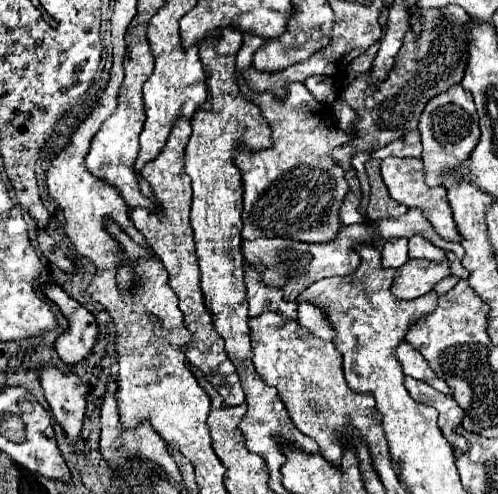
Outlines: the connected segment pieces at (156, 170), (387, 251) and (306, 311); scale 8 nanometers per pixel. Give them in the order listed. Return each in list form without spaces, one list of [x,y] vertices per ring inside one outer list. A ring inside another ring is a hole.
[[[181,119],[179,123],[175,123],[173,133],[167,139],[165,149],[161,151],[161,155],[151,161],[149,165],[145,165],[143,169],[143,177],[151,183],[161,209],[159,211],[145,211],[145,209],[135,209],[131,211],[131,221],[135,225],[135,229],[145,237],[147,245],[153,249],[153,253],[161,259],[163,267],[169,273],[169,287],[175,291],[175,295],[179,297],[179,309],[185,317],[187,327],[193,331],[193,341],[195,341],[195,349],[201,355],[191,355],[189,363],[197,369],[203,371],[203,375],[209,377],[219,377],[219,383],[215,385],[217,393],[223,397],[223,405],[225,407],[235,407],[245,403],[245,395],[237,377],[237,371],[233,367],[233,363],[229,361],[225,349],[223,349],[223,339],[221,335],[217,335],[215,327],[213,327],[213,317],[209,313],[209,309],[205,307],[205,299],[203,299],[203,291],[201,291],[201,273],[199,273],[199,265],[197,265],[197,255],[195,255],[195,241],[193,241],[193,231],[189,225],[189,209],[191,209],[191,179],[189,175],[183,171],[183,151],[185,145],[191,137],[191,125],[187,119]]]
[[[393,239],[385,243],[383,247],[383,267],[387,269],[399,269],[407,263],[407,241],[405,239]]]
[[[299,301],[299,309],[297,309],[297,323],[301,323],[301,327],[309,329],[313,335],[321,337],[321,339],[329,339],[333,341],[335,331],[333,325],[329,323],[329,317],[325,315],[325,311],[317,309],[313,303],[305,303]]]

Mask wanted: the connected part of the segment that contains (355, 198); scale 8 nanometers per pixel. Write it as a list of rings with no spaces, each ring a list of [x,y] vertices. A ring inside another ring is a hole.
[[[351,189],[349,195],[345,197],[341,205],[341,223],[343,225],[353,225],[353,223],[365,223],[363,213],[359,211],[361,207],[361,189]]]

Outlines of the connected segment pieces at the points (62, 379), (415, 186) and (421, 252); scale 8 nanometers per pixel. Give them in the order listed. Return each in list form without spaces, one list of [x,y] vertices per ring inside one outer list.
[[[43,367],[41,371],[41,387],[45,391],[45,399],[51,407],[55,421],[67,435],[67,441],[75,445],[81,437],[83,419],[87,411],[87,387],[73,373],[63,373],[53,367]]]
[[[387,157],[381,161],[381,177],[383,177],[383,183],[387,185],[389,189],[389,195],[407,205],[407,207],[417,207],[425,213],[425,217],[433,223],[435,231],[443,237],[443,239],[449,239],[449,241],[461,241],[461,235],[455,227],[455,221],[453,221],[453,215],[451,215],[451,207],[447,203],[447,197],[445,197],[445,189],[443,187],[427,187],[425,185],[425,179],[423,179],[423,163],[421,159],[401,159],[401,157]]]
[[[417,235],[409,239],[409,257],[411,259],[431,259],[431,261],[445,261],[445,251],[435,247],[425,237]]]

